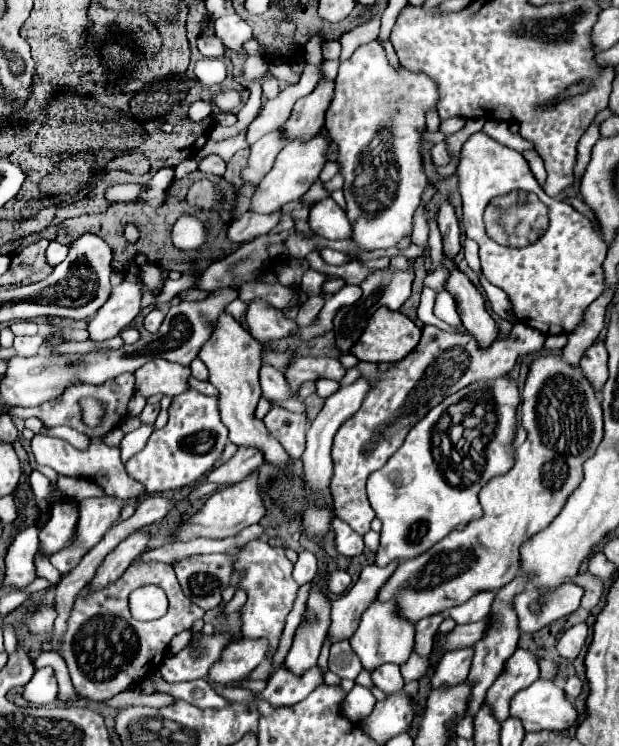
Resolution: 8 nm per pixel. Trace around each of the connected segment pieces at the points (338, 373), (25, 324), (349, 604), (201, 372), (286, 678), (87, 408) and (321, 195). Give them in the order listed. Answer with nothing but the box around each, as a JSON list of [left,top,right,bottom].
[[286,358,345,395],[10,320,38,336],[328,562,398,642],[191,357,209,381],[264,668,324,706],[82,400,102,426],[301,180,328,204]]

